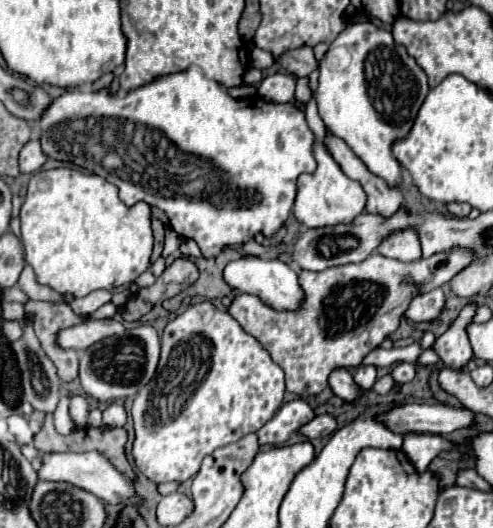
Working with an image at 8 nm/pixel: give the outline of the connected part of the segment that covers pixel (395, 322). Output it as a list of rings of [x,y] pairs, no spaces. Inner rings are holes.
[[[453,247],[451,251],[433,253],[433,257],[421,257],[413,263],[371,253],[361,263],[339,265],[317,273],[301,271],[299,281],[305,289],[305,305],[297,313],[269,309],[253,295],[237,295],[229,313],[285,371],[287,391],[309,397],[327,387],[329,369],[335,369],[337,365],[361,365],[363,357],[399,327],[405,305],[409,305],[409,293],[413,293],[409,281],[417,281],[421,289],[441,287],[473,259],[475,251],[469,247]],[[405,277],[409,277],[409,281],[405,281]]]

